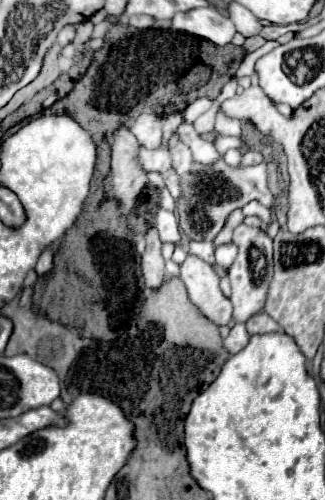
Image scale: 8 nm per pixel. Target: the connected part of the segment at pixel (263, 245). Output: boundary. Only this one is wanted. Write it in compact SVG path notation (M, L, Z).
M239 225L233 231L233 243L239 245L239 255L229 269L231 281L231 303L233 303L233 319L235 323L247 323L253 315L263 311L269 283L273 279L273 245L271 239L257 227Z

